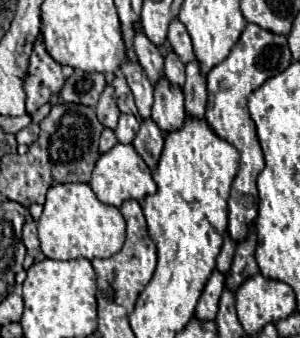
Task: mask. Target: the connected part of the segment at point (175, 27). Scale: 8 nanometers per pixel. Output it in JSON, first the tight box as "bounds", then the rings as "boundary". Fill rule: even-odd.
{"bounds":[168,18,194,64],"boundary":[[[174,18],[172,26],[168,28],[168,40],[170,40],[174,52],[182,58],[184,64],[188,64],[188,62],[194,60],[194,50],[192,50],[190,34],[186,32],[186,26],[178,18]]]}

